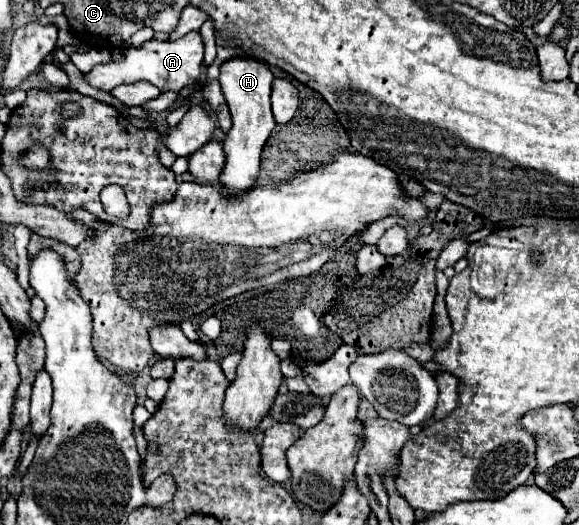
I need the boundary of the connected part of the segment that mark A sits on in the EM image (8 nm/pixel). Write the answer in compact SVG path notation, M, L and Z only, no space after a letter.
M193 30L177 40L151 40L139 48L127 48L123 56L125 56L123 62L99 64L91 72L83 74L85 82L89 86L105 90L105 92L111 92L117 84L129 84L129 82L137 82L137 80L149 80L161 92L165 92L165 90L179 92L185 86L191 86L193 90L199 88L201 64L203 64L203 38L201 38L199 30Z

